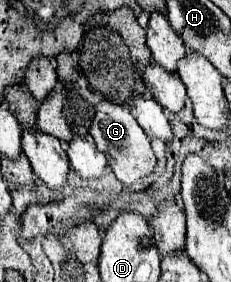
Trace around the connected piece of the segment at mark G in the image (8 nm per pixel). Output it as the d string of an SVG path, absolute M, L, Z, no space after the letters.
M103 102L95 110L97 114L91 124L91 136L95 138L97 148L107 156L109 166L113 168L117 180L123 182L125 186L131 186L139 182L143 176L153 174L157 166L157 158L151 150L149 138L143 134L141 126L137 124L133 110L127 110L127 106L111 106L111 102Z

